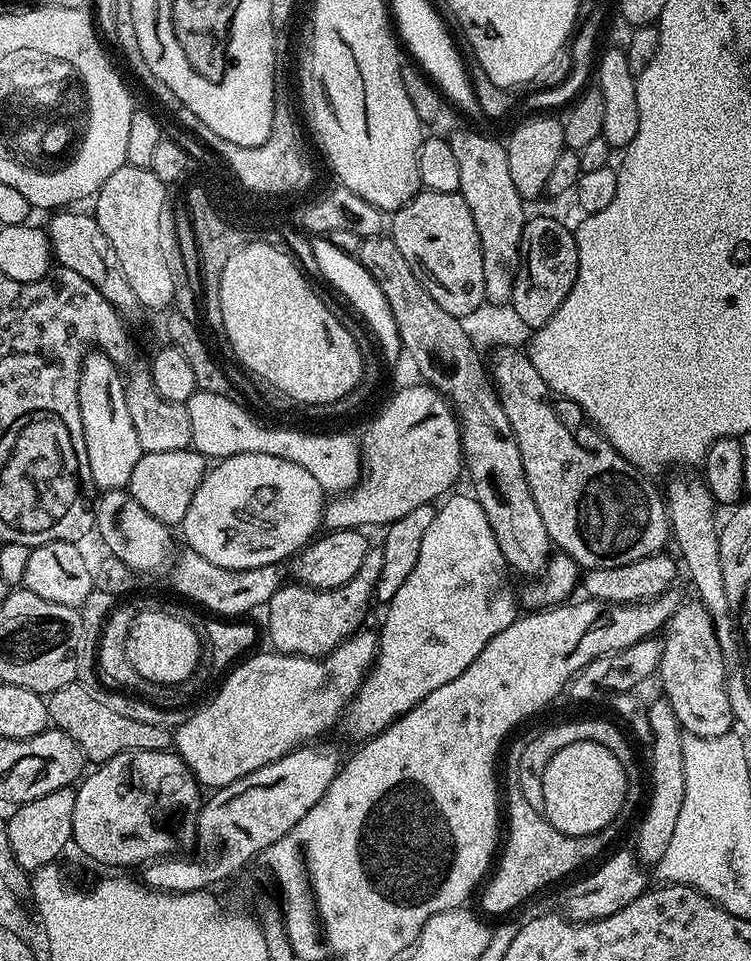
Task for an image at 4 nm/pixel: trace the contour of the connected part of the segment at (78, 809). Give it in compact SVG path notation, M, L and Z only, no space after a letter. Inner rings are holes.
M175 751L123 752L91 770L93 772L89 771L76 788L71 839L71 843L77 844L90 859L109 864L112 870L128 870L124 868L132 868L135 864L147 866L154 860L168 858L193 847L196 817L202 807L202 788Z

